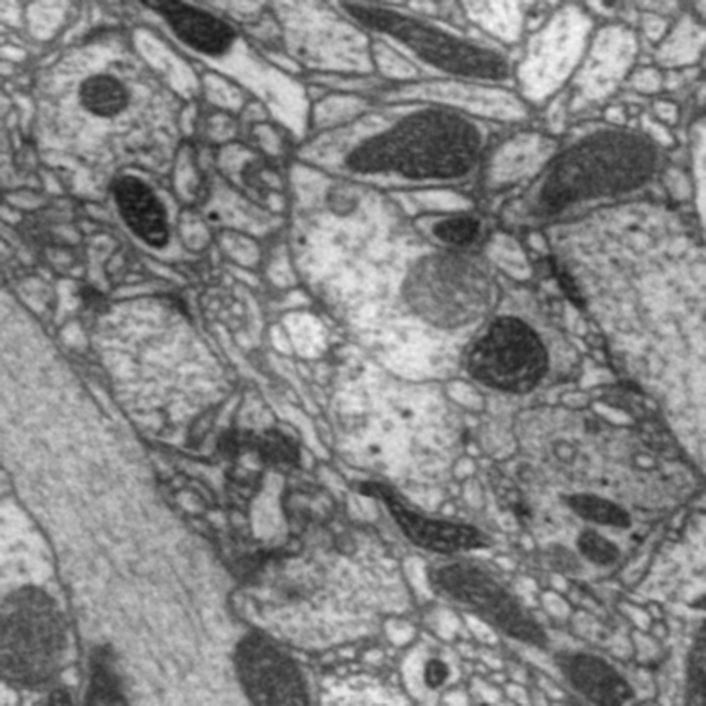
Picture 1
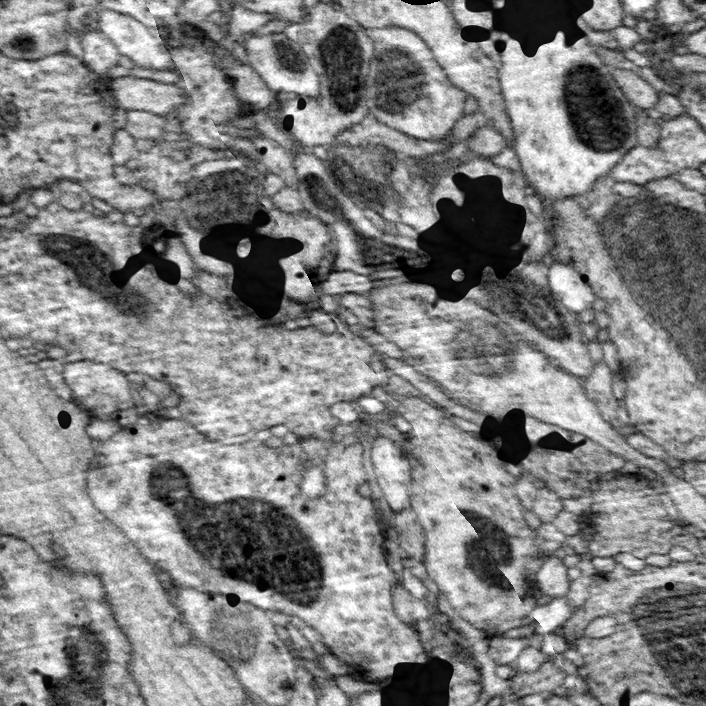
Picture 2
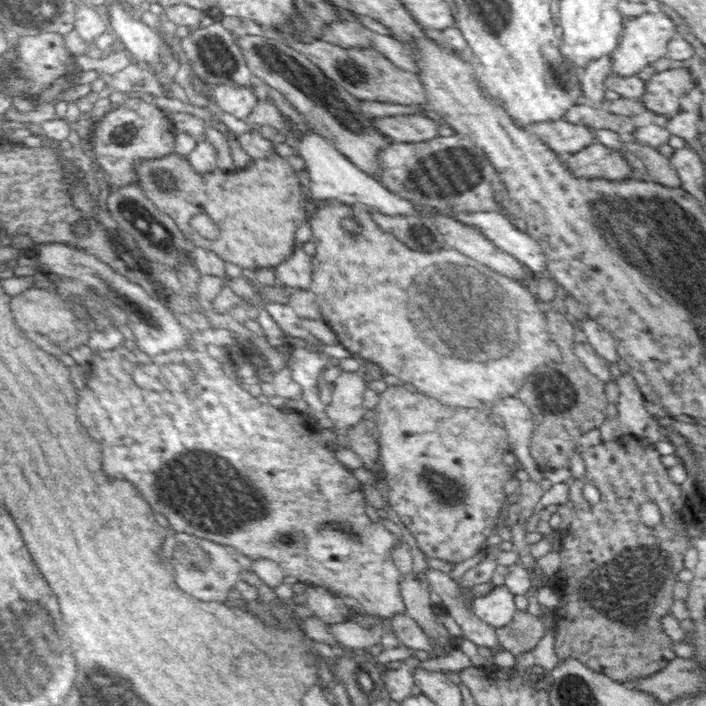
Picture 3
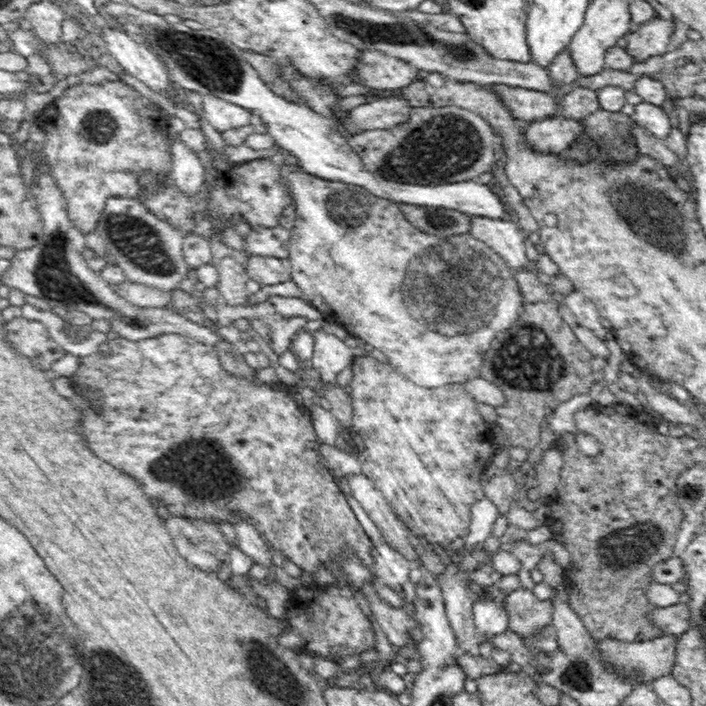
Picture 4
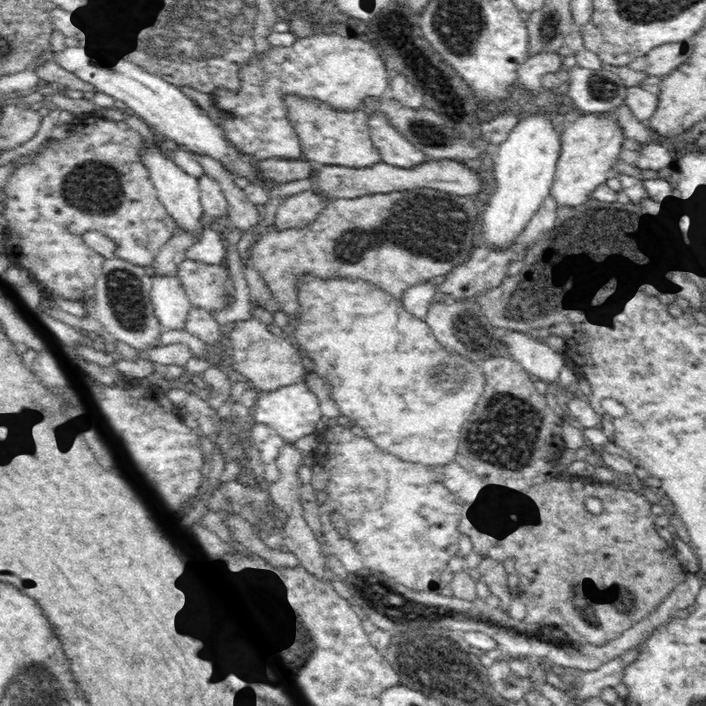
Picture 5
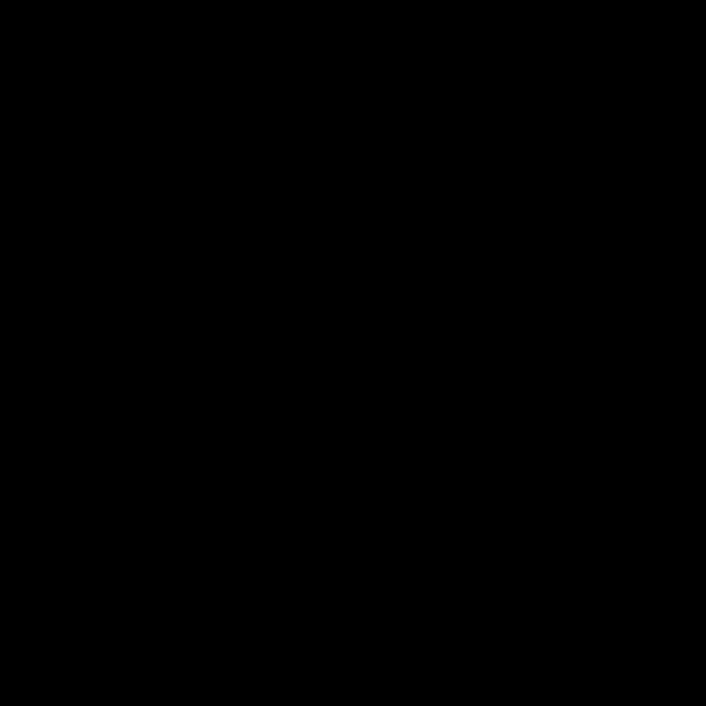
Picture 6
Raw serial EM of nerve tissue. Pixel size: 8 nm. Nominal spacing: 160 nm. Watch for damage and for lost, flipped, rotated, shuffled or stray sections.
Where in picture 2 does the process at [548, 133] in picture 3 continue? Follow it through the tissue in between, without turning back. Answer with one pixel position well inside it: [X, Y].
[682, 145]

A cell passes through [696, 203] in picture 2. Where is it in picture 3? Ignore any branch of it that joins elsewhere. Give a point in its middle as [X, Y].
[598, 163]

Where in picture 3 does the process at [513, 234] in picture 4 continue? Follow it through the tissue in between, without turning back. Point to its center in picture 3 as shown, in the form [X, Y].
[459, 236]

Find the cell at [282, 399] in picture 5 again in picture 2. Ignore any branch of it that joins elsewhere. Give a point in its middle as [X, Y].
[393, 473]

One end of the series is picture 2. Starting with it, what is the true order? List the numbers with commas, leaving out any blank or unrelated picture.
2, 3, 4, 1, 5

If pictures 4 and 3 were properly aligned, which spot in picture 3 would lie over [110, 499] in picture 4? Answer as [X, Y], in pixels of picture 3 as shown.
[122, 509]

